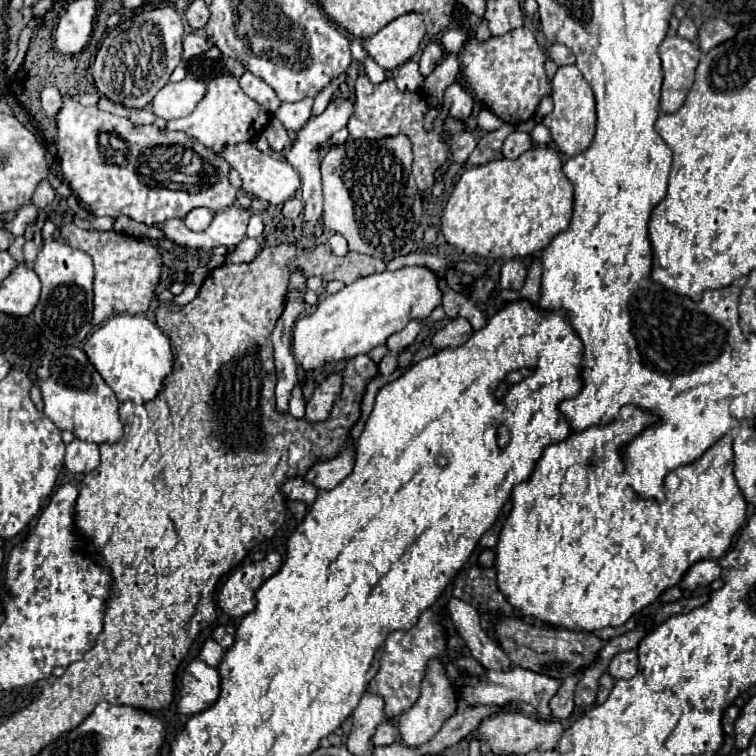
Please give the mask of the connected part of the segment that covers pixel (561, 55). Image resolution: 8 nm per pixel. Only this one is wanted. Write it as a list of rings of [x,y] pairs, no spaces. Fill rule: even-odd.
[[[517,27],[501,37],[489,37],[487,41],[479,41],[475,35],[471,35],[463,47],[461,63],[463,73],[475,93],[475,99],[481,101],[489,111],[493,111],[501,121],[509,125],[519,125],[531,119],[541,97],[551,93],[551,81],[547,81],[543,67],[547,55],[557,65],[575,63],[575,55],[569,47],[555,43],[543,51],[535,35],[527,27]]]

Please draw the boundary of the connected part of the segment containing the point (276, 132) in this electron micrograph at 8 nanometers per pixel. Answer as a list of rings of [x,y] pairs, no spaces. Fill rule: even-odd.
[[[273,117],[273,119],[269,121],[269,125],[265,127],[263,135],[267,137],[271,151],[275,151],[275,153],[281,153],[283,149],[287,149],[287,147],[291,145],[291,139],[289,139],[287,129],[285,129],[285,127],[281,125],[281,121],[277,121],[275,117]]]

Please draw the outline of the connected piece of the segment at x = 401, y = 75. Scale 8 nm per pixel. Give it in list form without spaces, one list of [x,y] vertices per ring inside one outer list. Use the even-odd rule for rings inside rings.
[[[409,59],[407,63],[403,63],[401,67],[399,67],[399,71],[397,71],[397,75],[395,75],[395,83],[397,83],[397,87],[401,89],[401,91],[411,91],[411,93],[415,93],[415,91],[421,91],[423,89],[423,75],[419,73],[419,65],[417,65],[417,61],[413,61],[413,59]]]

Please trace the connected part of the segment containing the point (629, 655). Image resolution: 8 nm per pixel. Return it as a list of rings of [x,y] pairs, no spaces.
[[[623,651],[617,653],[609,665],[609,675],[613,679],[631,679],[637,675],[637,653]]]

